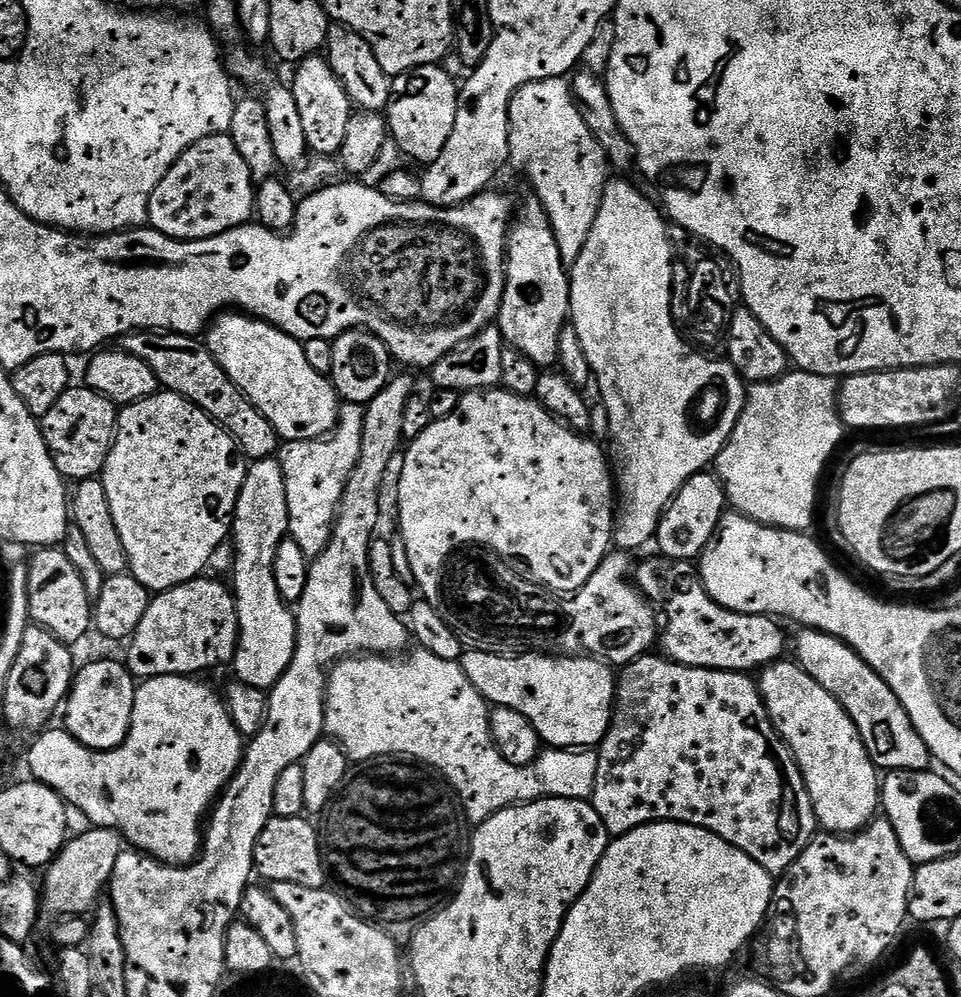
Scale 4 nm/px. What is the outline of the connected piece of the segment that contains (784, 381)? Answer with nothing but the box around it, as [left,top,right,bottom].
[714,370,846,533]

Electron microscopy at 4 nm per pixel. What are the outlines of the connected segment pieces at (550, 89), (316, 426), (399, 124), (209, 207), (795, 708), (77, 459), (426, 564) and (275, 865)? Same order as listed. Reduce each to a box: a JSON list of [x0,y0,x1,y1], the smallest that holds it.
[[508,77,610,265],[206,310,342,441],[386,64,460,166],[148,135,257,240],[758,663,882,834],[42,386,118,482],[396,386,618,594],[255,814,330,886]]

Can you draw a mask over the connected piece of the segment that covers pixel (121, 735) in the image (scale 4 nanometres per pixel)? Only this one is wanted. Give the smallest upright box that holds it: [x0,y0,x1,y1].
[67,660,137,750]

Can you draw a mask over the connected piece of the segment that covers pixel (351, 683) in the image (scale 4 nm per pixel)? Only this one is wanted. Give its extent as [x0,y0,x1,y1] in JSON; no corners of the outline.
[326,650,600,822]

